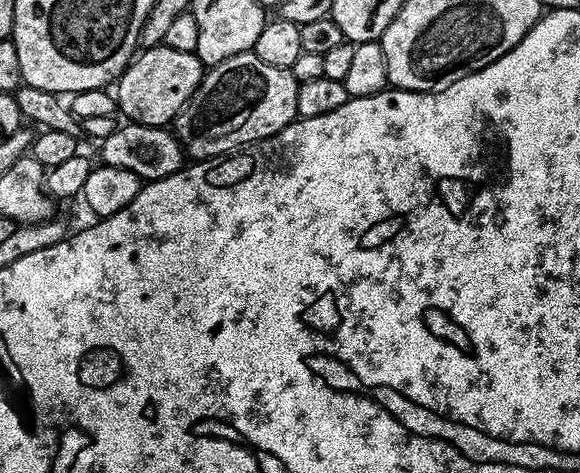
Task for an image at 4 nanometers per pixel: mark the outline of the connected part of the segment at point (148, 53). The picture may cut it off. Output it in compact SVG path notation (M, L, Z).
M163 44L149 46L133 57L115 83L119 113L124 113L128 122L167 127L190 101L205 73L205 67L193 52L178 52Z

